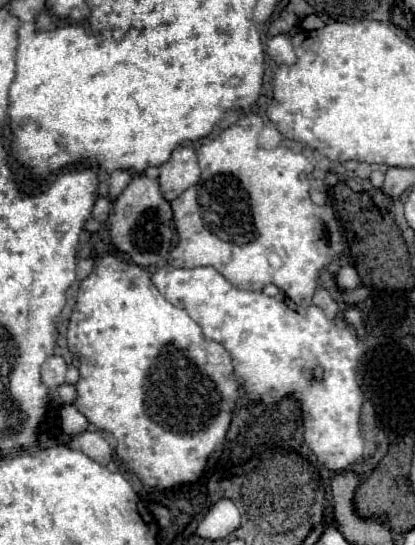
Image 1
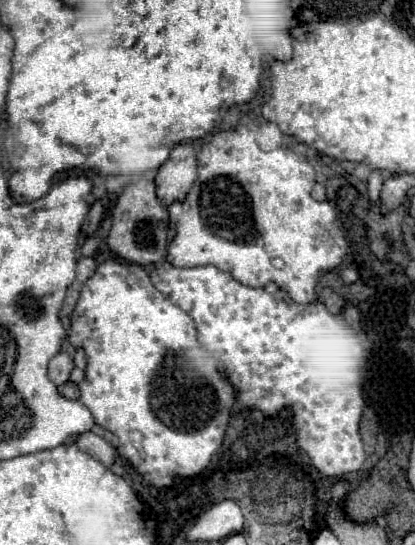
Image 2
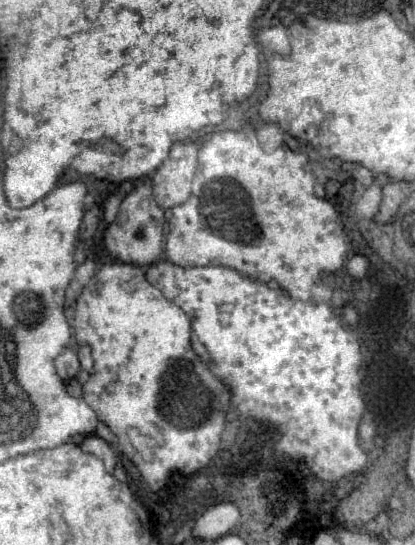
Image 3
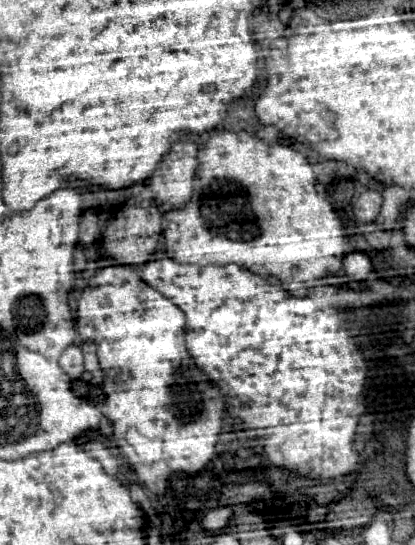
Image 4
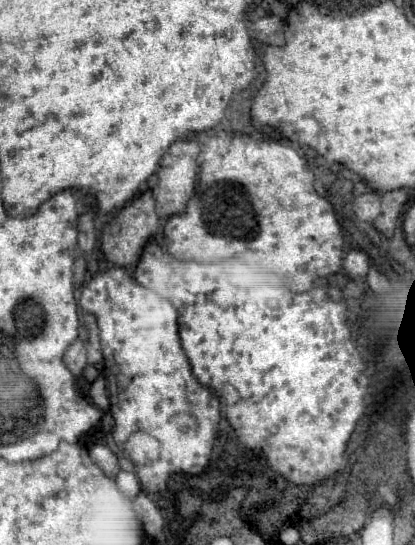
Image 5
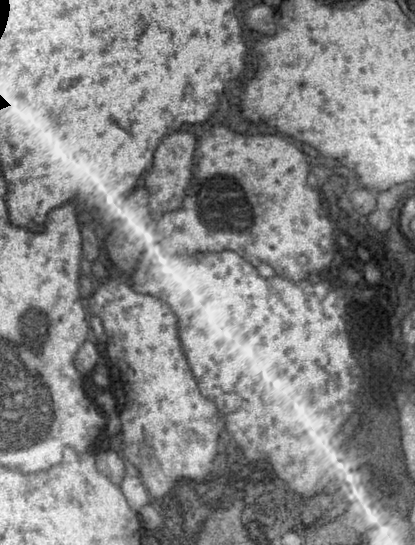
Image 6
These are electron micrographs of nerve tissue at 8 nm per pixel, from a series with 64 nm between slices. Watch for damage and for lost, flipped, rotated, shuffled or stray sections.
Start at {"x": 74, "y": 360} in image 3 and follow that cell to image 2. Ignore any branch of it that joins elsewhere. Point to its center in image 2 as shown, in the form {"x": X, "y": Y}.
{"x": 60, "y": 369}

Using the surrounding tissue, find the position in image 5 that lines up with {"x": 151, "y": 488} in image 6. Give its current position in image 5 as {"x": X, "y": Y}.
{"x": 146, "y": 482}

